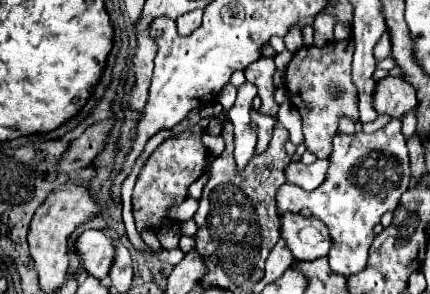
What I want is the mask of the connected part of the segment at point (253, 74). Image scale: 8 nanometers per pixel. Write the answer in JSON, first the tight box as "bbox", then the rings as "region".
{"bbox":[245,59,279,121],"region":[[[273,59],[255,61],[253,65],[249,65],[245,69],[247,81],[251,81],[255,87],[259,87],[259,97],[261,97],[261,109],[259,109],[259,113],[275,117],[275,121],[277,121],[279,105],[273,101],[273,89],[275,89],[275,85],[273,85],[273,73],[275,73]]]}

